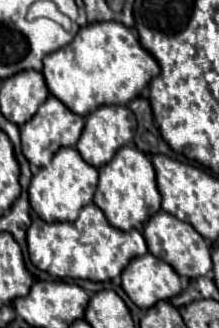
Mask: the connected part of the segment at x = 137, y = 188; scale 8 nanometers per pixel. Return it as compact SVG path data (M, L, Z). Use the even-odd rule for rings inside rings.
M120 147L116 151L116 157L100 167L100 181L94 193L94 203L104 211L112 227L122 231L130 229L142 231L148 217L158 213L162 205L162 197L156 185L156 173L146 153L134 147Z

